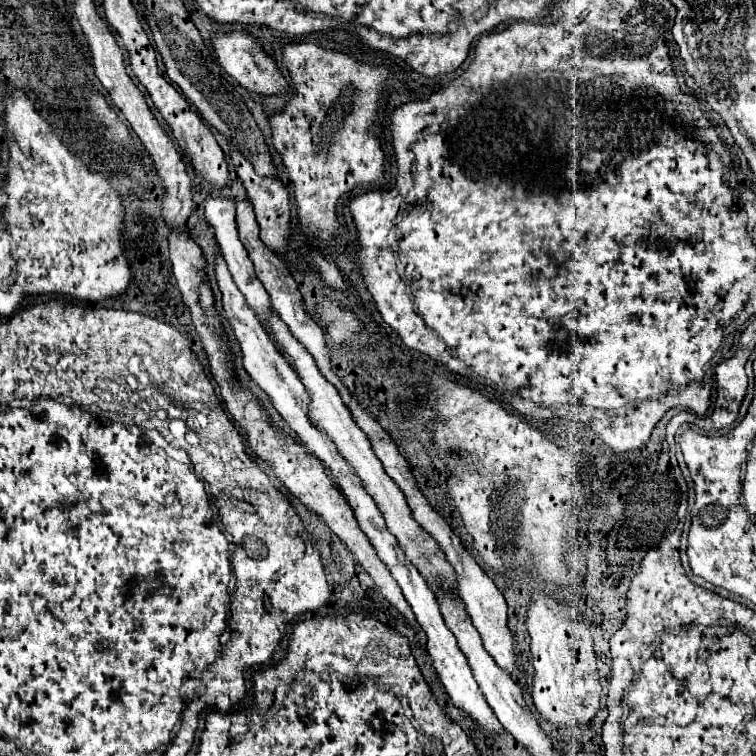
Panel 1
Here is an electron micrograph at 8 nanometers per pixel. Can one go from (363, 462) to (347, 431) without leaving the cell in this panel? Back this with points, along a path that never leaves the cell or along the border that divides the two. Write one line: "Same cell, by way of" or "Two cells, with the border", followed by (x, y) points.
Same cell, by way of (349, 447)

